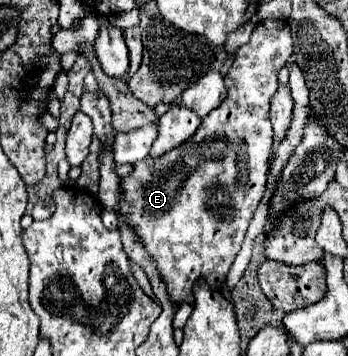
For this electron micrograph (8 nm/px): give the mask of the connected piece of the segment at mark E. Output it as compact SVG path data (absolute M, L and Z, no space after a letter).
M274 19L258 23L252 39L236 51L234 61L224 75L228 89L226 99L200 123L194 137L162 157L136 163L132 175L122 179L124 199L128 205L122 201L120 209L128 215L148 253L156 259L168 285L168 295L174 303L194 301L192 285L198 277L204 277L212 289L218 289L240 251L252 213L260 205L266 189L266 161L272 153L272 123L268 117L270 97L278 91L278 71L288 63L290 55L292 35L288 21Z

